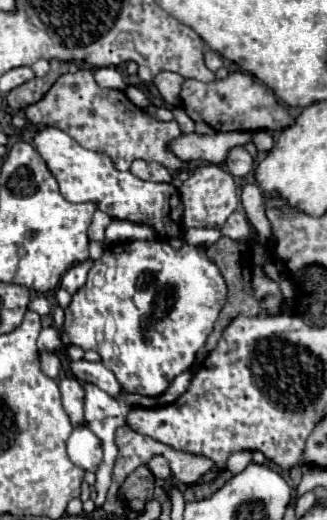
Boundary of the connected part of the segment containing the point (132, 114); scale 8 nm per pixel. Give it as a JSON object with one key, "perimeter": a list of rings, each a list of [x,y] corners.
{"perimeter":[[[91,70],[63,74],[43,96],[43,100],[25,108],[25,116],[33,124],[43,122],[45,126],[55,126],[67,132],[75,142],[79,142],[79,146],[87,150],[107,154],[119,170],[129,170],[131,162],[137,158],[159,162],[169,170],[179,170],[183,166],[183,162],[167,150],[167,142],[181,134],[177,122],[155,120],[137,108],[125,96],[125,92],[101,88],[93,80]]]}

